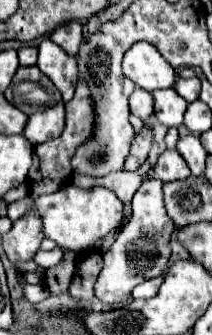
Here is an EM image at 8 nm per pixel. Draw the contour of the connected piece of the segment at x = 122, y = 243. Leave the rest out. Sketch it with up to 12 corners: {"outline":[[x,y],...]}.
{"outline":[[145,176],[95,282],[107,306],[163,274],[173,220],[161,180]]}

